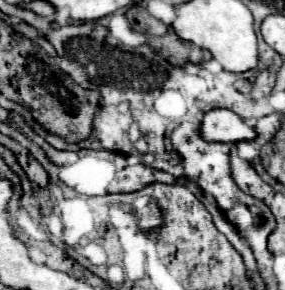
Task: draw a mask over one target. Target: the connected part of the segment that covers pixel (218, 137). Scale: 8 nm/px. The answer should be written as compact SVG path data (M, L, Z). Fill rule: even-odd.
M211 110L205 114L201 134L207 142L251 142L257 138L253 126L249 126L239 114L231 110Z

